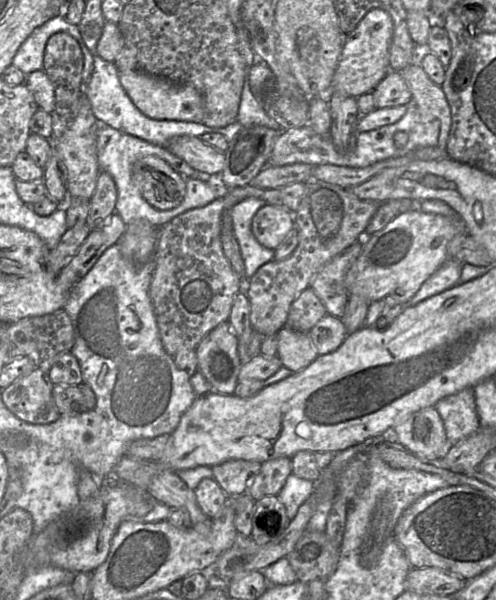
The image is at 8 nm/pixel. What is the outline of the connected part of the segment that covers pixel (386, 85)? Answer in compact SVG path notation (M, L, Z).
M393 70L381 80L372 92L376 108L406 105L411 100L411 92L399 71Z

